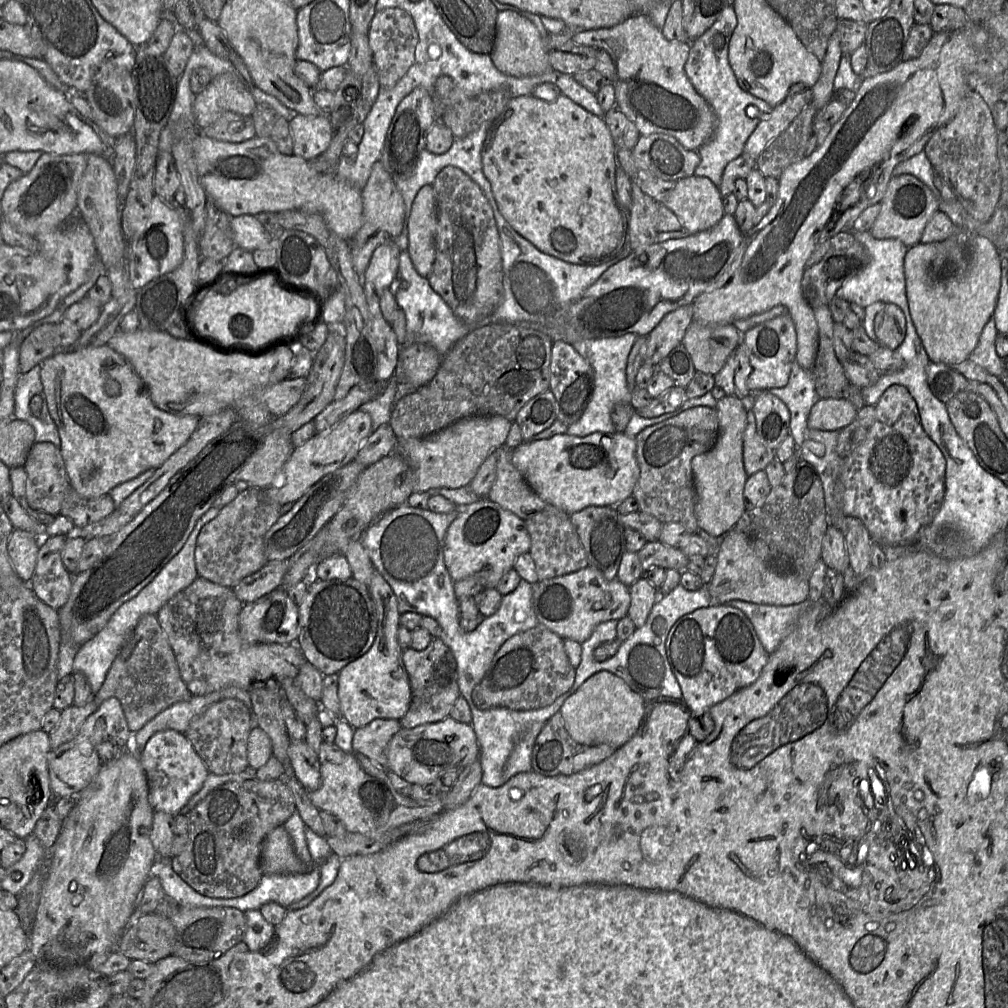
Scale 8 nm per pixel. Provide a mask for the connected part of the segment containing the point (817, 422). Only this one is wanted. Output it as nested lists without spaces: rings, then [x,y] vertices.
[[[820,398],[813,405],[808,426],[823,431],[840,431],[855,420],[857,409],[844,398]]]

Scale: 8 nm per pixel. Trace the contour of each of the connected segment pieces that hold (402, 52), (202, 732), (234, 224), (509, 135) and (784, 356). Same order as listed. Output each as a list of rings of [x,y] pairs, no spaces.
[[[387,8],[376,12],[369,26],[368,38],[380,88],[390,89],[415,62],[415,51],[419,37],[413,18],[401,8]]]
[[[224,699],[209,707],[188,726],[185,735],[209,773],[241,773],[249,767],[247,743],[252,727],[251,710],[238,699]]]
[[[253,215],[231,217],[230,227],[236,247],[250,252],[264,249],[270,246],[273,241],[258,218]]]
[[[532,95],[511,98],[503,111],[489,124],[481,149],[482,171],[491,185],[498,210],[509,225],[523,238],[532,243],[541,252],[572,264],[599,265],[615,258],[628,246],[628,210],[618,201],[615,172],[618,167],[616,147],[603,117],[587,111],[566,95],[544,100]]]
[[[786,312],[751,328],[744,333],[743,343],[752,367],[747,381],[749,390],[754,393],[785,387],[789,381],[792,366],[797,362],[797,335],[791,316]]]

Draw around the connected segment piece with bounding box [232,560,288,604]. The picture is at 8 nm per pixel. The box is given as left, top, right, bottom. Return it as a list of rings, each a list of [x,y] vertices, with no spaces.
[[[287,560],[269,561],[257,572],[243,578],[232,590],[243,604],[254,602],[281,588],[287,568]]]

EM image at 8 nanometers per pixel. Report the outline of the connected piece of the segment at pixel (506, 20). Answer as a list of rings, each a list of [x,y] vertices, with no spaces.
[[[511,10],[498,11],[496,36],[490,57],[495,67],[502,73],[526,77],[543,74],[553,70],[548,60],[549,50],[533,23]]]

